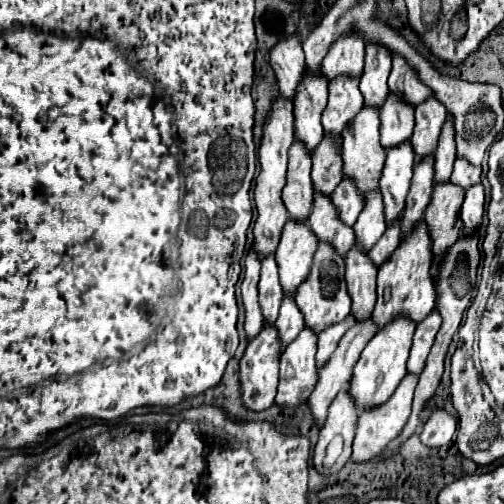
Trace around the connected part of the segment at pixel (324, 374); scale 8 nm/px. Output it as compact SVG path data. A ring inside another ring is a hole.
M371 318L365 322L357 322L351 330L347 330L347 336L341 338L327 366L319 370L319 382L313 394L309 396L309 408L317 428L323 428L331 400L335 400L335 396L343 390L343 386L349 384L353 366L359 360L361 350L373 336L375 336L375 324Z

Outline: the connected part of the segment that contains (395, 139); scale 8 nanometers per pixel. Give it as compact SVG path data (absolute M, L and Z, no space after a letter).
M389 96L381 108L381 146L389 150L407 142L411 138L413 126L413 108L403 104L397 96Z

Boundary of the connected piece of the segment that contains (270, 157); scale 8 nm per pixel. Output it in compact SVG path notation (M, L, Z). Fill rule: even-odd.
M277 98L277 102L273 104L273 110L269 114L267 124L263 126L263 138L261 138L261 146L259 146L259 164L261 164L261 172L255 184L255 204L257 204L257 222L253 228L255 234L255 252L259 256L259 260L267 258L269 254L275 252L277 244L279 244L279 236L283 232L283 224L289 220L287 216L287 208L281 200L281 190L287 182L287 152L289 146L293 144L295 136L293 136L293 122L295 116L291 116L291 104L285 102L283 98Z

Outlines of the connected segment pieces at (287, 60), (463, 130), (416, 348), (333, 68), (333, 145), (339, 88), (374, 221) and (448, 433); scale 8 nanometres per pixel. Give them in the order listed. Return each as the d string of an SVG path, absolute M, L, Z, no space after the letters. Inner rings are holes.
M289 36L271 50L271 68L277 74L281 96L293 100L305 74L305 60L299 36Z
M437 70L427 72L427 76L423 76L423 84L427 84L431 92L435 92L435 98L443 102L449 116L453 118L457 156L465 156L469 164L481 166L487 148L503 130L503 106L499 88L493 84L471 84L457 78L445 78Z
M431 312L415 330L413 336L413 346L411 346L411 356L407 360L407 372L419 376L423 372L423 364L427 360L427 354L433 346L433 340L441 328L441 316L437 312Z
M345 36L337 40L329 54L323 60L323 74L327 82L331 76L339 76L339 72L347 72L347 76L361 76L363 74L363 58L365 58L365 44L359 36Z
M325 136L323 142L313 152L313 172L311 172L313 190L321 192L325 196L331 196L331 192L343 178L341 166L343 166L341 144L331 140L329 136Z
M335 78L329 84L329 104L323 110L323 128L335 140L341 140L343 128L355 118L355 112L363 108L363 96L359 92L357 78Z
M375 190L369 194L367 204L353 226L355 244L359 248L363 248L363 252L369 252L375 246L375 240L379 240L379 236L383 236L385 228L387 226L385 226L385 216L383 216L381 192Z
M435 410L433 416L425 422L419 438L425 446L439 448L439 446L445 446L451 440L455 426L457 426L457 422L451 414L447 414L445 410Z

